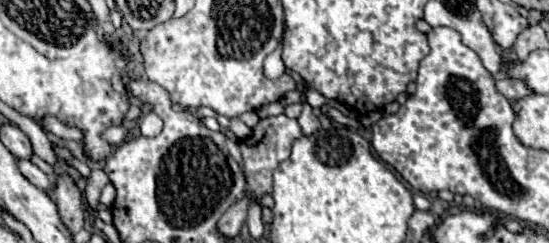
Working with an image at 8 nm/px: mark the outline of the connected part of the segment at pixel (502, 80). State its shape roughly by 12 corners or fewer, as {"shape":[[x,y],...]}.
{"shape":[[505,72],[497,78],[499,94],[519,100],[531,90],[525,82],[509,78]]}

